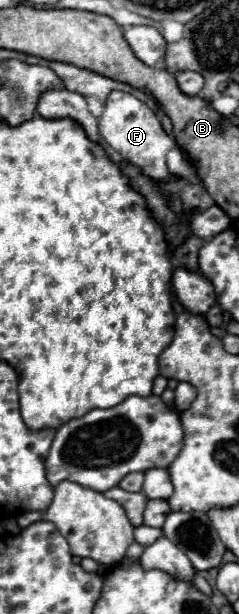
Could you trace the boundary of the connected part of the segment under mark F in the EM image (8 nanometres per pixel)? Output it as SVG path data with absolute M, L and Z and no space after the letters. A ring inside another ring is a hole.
M112 91L112 95L106 99L106 111L98 123L98 131L108 149L112 149L120 161L142 169L152 181L160 183L172 177L166 167L166 153L176 147L176 141L162 129L156 113L136 97L124 91Z

